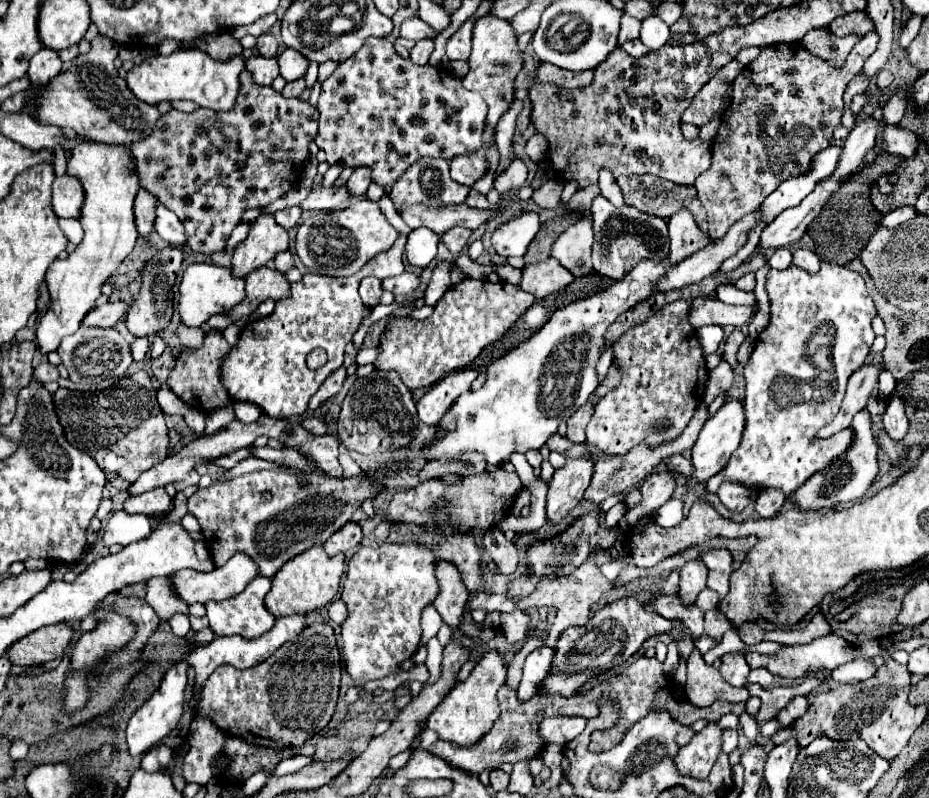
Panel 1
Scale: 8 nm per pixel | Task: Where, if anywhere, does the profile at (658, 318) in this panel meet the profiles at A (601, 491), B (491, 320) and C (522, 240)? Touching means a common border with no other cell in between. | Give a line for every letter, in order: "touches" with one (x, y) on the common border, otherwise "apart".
A: touches (658, 444)
B: apart
C: apart

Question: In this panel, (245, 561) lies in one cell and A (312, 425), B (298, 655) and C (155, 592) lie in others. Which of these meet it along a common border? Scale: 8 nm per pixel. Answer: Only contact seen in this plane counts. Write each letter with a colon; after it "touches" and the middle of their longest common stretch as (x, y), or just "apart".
A: apart
B: apart
C: touches (177, 592)

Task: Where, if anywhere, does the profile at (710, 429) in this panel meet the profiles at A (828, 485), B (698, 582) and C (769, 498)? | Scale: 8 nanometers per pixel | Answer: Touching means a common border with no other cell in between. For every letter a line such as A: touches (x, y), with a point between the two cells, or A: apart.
A: apart
B: apart
C: apart

